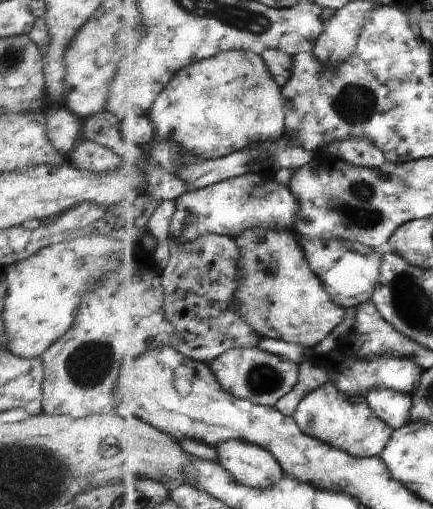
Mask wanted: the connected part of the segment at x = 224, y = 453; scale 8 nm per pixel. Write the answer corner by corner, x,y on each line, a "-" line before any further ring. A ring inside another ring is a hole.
231,440
216,447
219,463
233,479
247,487
268,490
286,474
284,467
267,449
241,440

